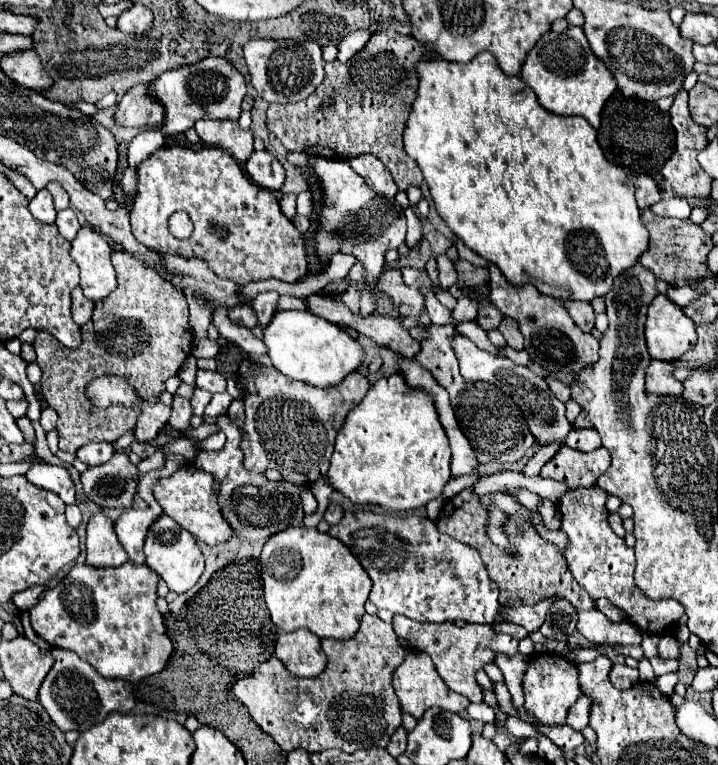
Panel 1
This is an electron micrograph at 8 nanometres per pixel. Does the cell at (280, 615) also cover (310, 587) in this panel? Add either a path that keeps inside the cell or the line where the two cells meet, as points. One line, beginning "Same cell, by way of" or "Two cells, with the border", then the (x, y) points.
Same cell, by way of (289, 612)

